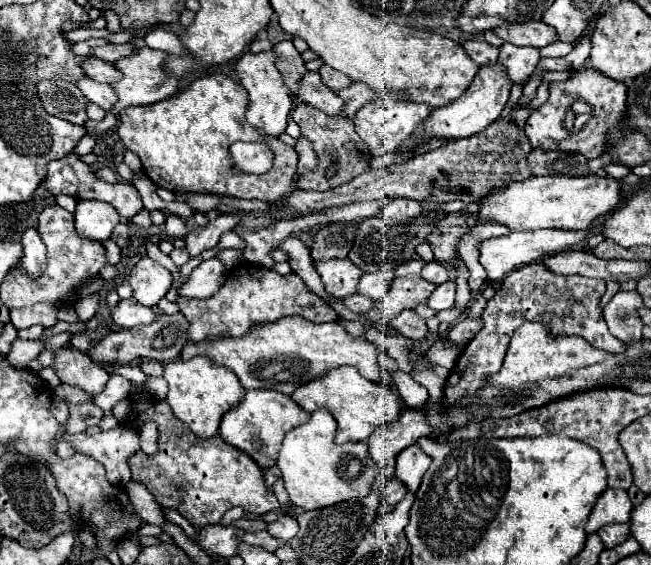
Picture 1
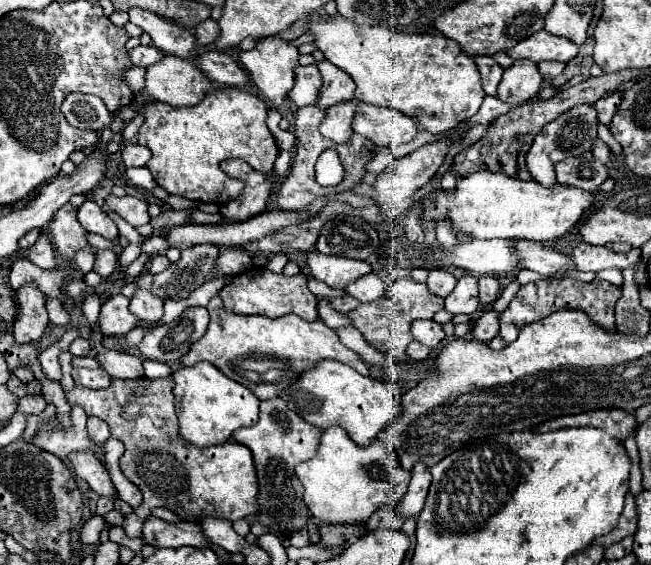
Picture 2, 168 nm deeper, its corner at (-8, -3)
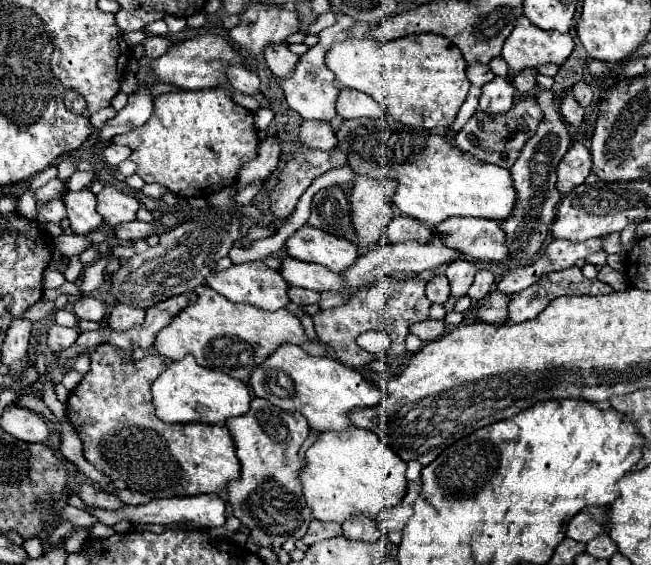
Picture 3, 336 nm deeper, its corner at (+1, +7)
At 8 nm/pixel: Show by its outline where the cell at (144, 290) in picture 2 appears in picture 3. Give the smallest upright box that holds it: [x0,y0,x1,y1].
[106,305,144,331]

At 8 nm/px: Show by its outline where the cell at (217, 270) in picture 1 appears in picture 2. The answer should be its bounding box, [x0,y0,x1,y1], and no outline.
[181,295,369,399]

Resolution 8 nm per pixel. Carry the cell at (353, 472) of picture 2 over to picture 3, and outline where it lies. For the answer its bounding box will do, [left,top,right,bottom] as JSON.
[300,429,406,523]

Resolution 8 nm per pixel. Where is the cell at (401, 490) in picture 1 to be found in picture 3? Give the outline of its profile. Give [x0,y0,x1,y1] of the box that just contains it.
[342,515,384,541]

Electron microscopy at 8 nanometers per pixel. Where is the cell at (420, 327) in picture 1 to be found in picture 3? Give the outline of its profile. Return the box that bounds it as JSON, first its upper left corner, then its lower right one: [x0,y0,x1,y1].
[410,319,446,341]

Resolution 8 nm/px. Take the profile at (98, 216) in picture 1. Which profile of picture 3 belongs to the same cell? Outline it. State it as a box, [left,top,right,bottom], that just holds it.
[62,189,104,235]

